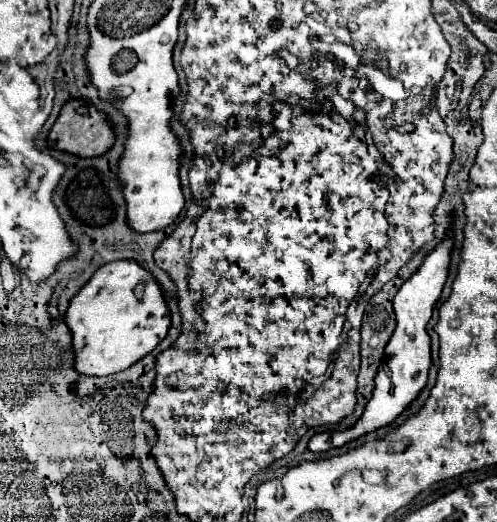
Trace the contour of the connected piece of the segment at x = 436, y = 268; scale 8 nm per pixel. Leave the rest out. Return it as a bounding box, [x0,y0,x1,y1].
[309,240,453,452]

